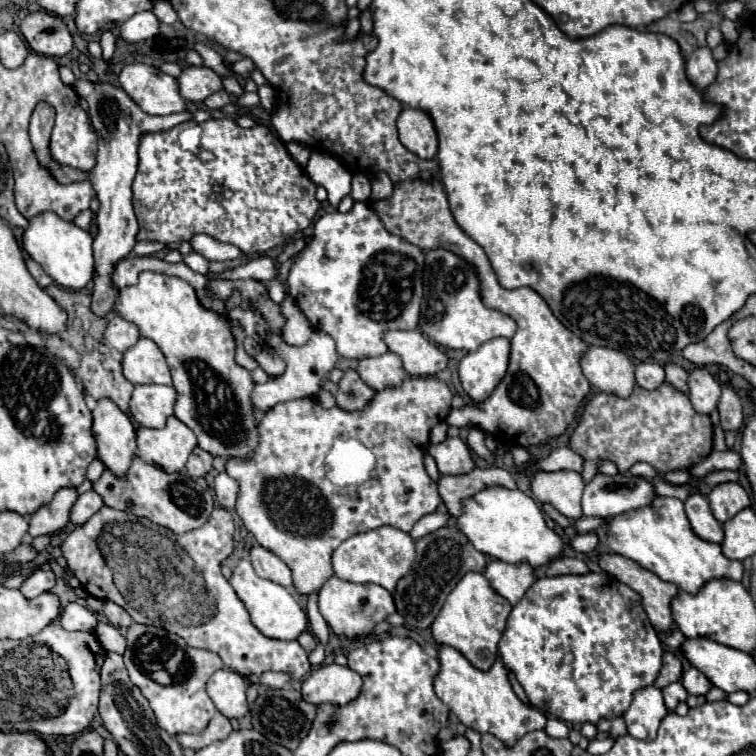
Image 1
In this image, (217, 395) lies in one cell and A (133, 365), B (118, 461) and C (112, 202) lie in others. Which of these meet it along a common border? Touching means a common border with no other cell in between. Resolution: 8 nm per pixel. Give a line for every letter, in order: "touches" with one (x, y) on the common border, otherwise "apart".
A: touches (163, 355)
B: apart
C: touches (115, 301)

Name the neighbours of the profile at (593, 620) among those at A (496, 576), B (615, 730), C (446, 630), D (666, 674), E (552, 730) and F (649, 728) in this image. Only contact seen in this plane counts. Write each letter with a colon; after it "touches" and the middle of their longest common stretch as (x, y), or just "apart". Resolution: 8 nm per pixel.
A: touches (525, 590)
B: touches (609, 718)
C: touches (503, 630)
D: touches (660, 669)
E: touches (560, 719)
F: touches (633, 696)

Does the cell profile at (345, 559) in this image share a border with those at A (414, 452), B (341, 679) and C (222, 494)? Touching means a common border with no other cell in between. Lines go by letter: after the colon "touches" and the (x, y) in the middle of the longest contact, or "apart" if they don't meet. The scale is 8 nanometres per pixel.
A: touches (360, 533)
B: apart
C: apart

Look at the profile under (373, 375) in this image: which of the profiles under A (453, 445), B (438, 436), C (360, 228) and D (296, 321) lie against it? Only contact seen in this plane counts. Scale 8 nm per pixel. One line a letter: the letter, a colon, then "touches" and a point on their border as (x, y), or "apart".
A: apart
B: apart
C: touches (372, 355)
D: apart

